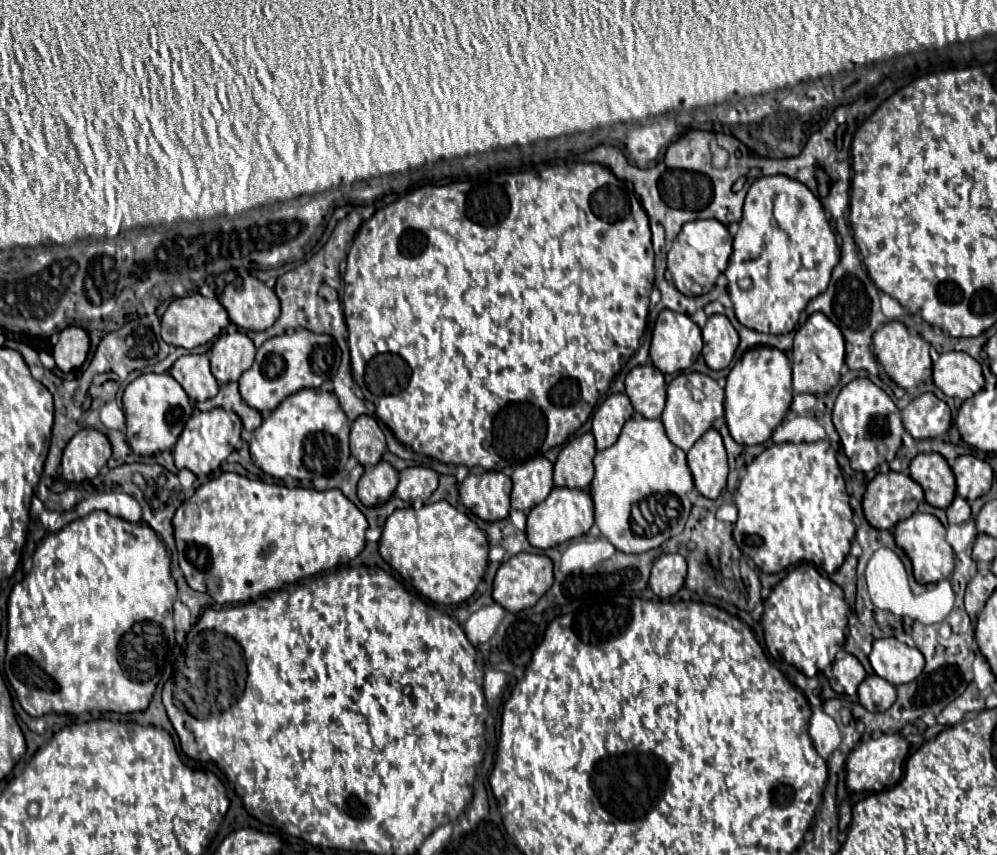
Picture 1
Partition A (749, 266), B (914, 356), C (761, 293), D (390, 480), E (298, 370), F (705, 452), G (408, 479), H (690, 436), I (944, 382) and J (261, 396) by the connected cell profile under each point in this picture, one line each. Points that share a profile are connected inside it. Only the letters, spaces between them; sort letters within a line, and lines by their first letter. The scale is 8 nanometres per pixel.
A C
B
D
E J
F
G
H
I

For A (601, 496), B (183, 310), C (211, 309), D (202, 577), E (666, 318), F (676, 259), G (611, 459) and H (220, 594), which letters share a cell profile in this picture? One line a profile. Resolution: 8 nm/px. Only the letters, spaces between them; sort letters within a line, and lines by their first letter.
A G
B C
D H
E
F

